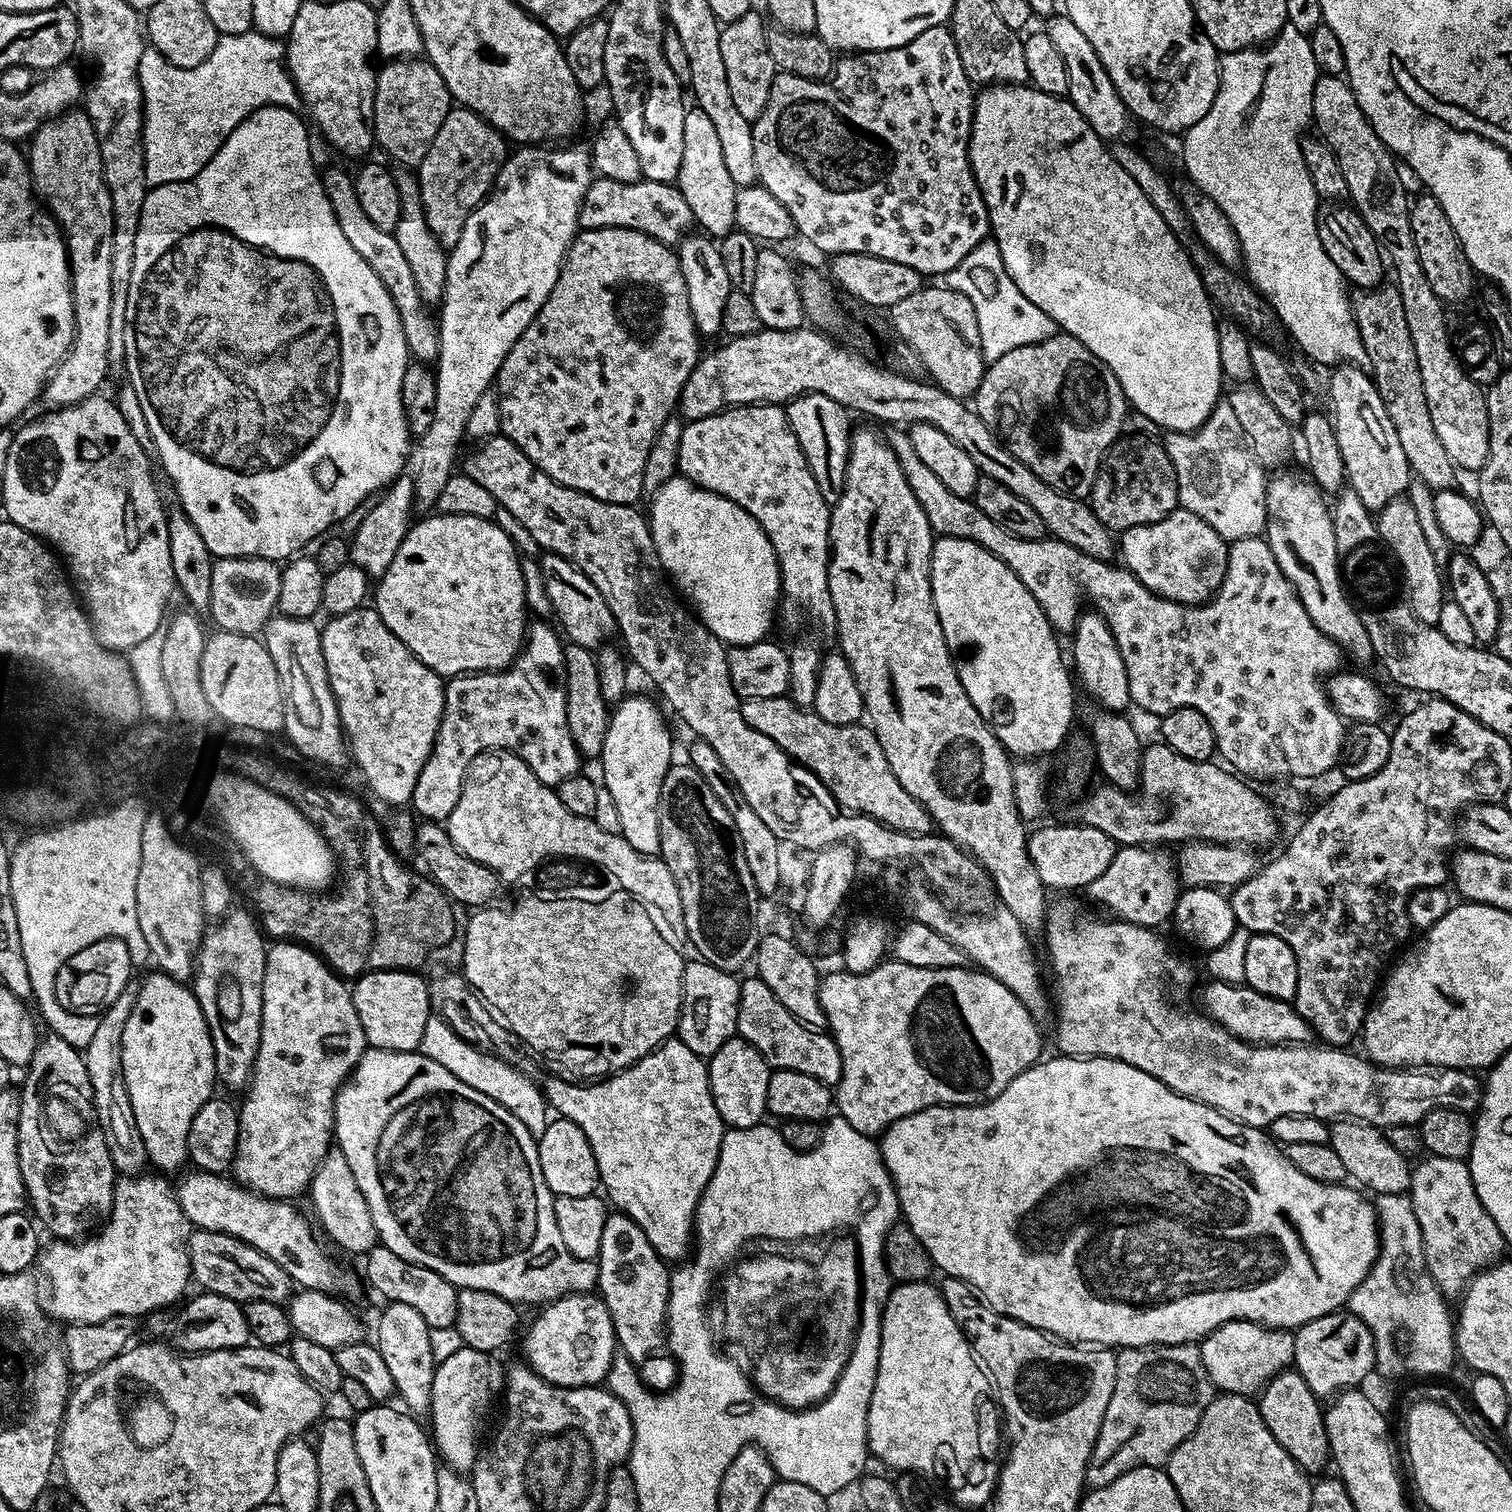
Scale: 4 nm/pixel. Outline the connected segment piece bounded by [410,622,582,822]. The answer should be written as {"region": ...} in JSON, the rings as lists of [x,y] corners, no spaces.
{"region":[[[532,622],[526,628],[526,643],[520,649],[519,656],[508,665],[507,668],[499,672],[477,672],[475,674],[465,674],[462,676],[451,677],[444,685],[444,713],[442,714],[442,722],[438,726],[438,734],[434,738],[434,746],[430,750],[430,754],[426,758],[426,766],[422,766],[422,774],[418,774],[418,782],[414,782],[414,794],[410,801],[410,808],[419,819],[424,822],[444,822],[454,810],[454,806],[458,806],[458,798],[462,794],[462,786],[464,785],[464,775],[470,766],[470,762],[478,754],[489,752],[492,748],[504,748],[508,752],[513,752],[518,758],[522,758],[522,762],[526,762],[526,766],[530,766],[530,770],[544,784],[557,785],[566,778],[577,775],[581,771],[580,763],[582,757],[579,750],[574,746],[574,738],[570,738],[570,726],[566,722],[566,658],[564,657],[564,644],[559,631],[551,623],[548,622]]]}

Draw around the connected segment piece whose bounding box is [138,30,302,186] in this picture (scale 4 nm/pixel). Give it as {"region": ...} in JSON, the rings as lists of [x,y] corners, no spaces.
{"region":[[[255,30],[246,34],[230,34],[217,39],[214,50],[202,66],[179,68],[166,59],[157,48],[145,47],[142,62],[138,62],[140,85],[144,95],[144,161],[149,186],[173,184],[194,178],[210,158],[226,142],[226,138],[254,110],[267,104],[291,108],[301,107],[300,95],[286,67],[286,48],[275,36]]]}

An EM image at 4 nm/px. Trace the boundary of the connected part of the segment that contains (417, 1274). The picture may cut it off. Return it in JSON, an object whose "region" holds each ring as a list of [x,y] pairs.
{"region":[[[383,1246],[372,1248],[364,1257],[364,1276],[368,1284],[380,1296],[385,1296],[385,1301],[402,1306],[411,1306],[422,1314],[422,1322],[428,1324],[429,1329],[451,1329],[456,1323],[458,1310],[458,1289],[451,1284],[442,1274],[434,1274],[426,1266],[418,1266],[414,1262],[406,1262],[394,1254],[394,1250]]]}

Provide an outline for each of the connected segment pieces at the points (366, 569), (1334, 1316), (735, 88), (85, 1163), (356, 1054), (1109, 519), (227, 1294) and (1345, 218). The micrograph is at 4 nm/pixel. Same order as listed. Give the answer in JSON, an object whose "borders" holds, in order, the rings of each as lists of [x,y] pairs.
{"borders":[[[[401,474],[375,497],[372,509],[364,513],[362,522],[351,533],[351,563],[360,567],[360,571],[369,578],[378,578],[386,574],[390,562],[394,562],[394,554],[398,554],[398,546],[402,546],[402,538],[406,538],[410,525],[414,520],[414,479],[411,475]]],[[[1337,1310],[1295,1329],[1294,1368],[1306,1378],[1306,1386],[1321,1398],[1355,1389],[1376,1366],[1374,1338],[1368,1327],[1353,1312]]],[[[753,10],[742,14],[734,22],[723,25],[720,30],[720,45],[722,46],[722,62],[726,66],[726,82],[730,85],[734,106],[742,118],[755,122],[766,110],[766,102],[770,98],[770,86],[778,75],[774,58],[770,58],[768,45],[769,29],[764,28],[765,17]]],[[[48,1034],[37,1043],[32,1061],[26,1066],[28,1077],[24,1080],[24,1089],[19,1089],[20,1097],[20,1117],[16,1123],[16,1137],[18,1138],[18,1162],[22,1170],[22,1182],[24,1183],[24,1191],[26,1193],[27,1203],[30,1205],[31,1211],[34,1213],[35,1219],[41,1225],[45,1224],[53,1233],[51,1234],[57,1240],[66,1240],[69,1242],[79,1241],[81,1238],[87,1237],[89,1234],[95,1233],[107,1221],[108,1215],[112,1212],[112,1195],[116,1192],[116,1181],[118,1173],[110,1150],[106,1146],[106,1138],[100,1129],[100,1123],[96,1117],[96,1107],[94,1106],[94,1094],[90,1090],[90,1074],[86,1074],[86,1066],[84,1065],[84,1057],[81,1049],[70,1046],[70,1042],[66,1042],[62,1038]]],[[[295,942],[273,945],[266,954],[266,974],[262,982],[262,1034],[252,1078],[243,1093],[244,1105],[241,1103],[238,1108],[240,1133],[230,1172],[237,1184],[251,1192],[272,1200],[291,1201],[299,1192],[309,1191],[320,1159],[333,1147],[336,1095],[344,1081],[356,1071],[366,1051],[366,1041],[349,985],[311,948]]],[[[1143,434],[1121,435],[1100,463],[1090,503],[1096,517],[1116,534],[1169,516],[1179,505],[1178,478],[1163,443]]],[[[193,1229],[188,1237],[188,1257],[191,1260],[193,1281],[200,1284],[203,1291],[218,1294],[220,1297],[230,1298],[239,1304],[246,1301],[273,1301],[276,1304],[285,1303],[292,1294],[294,1285],[289,1276],[276,1262],[272,1262],[258,1250],[254,1250],[248,1243],[221,1232]]],[[[1334,200],[1317,203],[1316,225],[1318,226],[1318,238],[1322,238],[1322,250],[1330,254],[1330,262],[1338,266],[1338,270],[1349,285],[1363,290],[1379,288],[1385,283],[1386,257],[1380,243],[1374,238],[1370,226],[1366,226],[1366,222],[1351,203]]]]}

